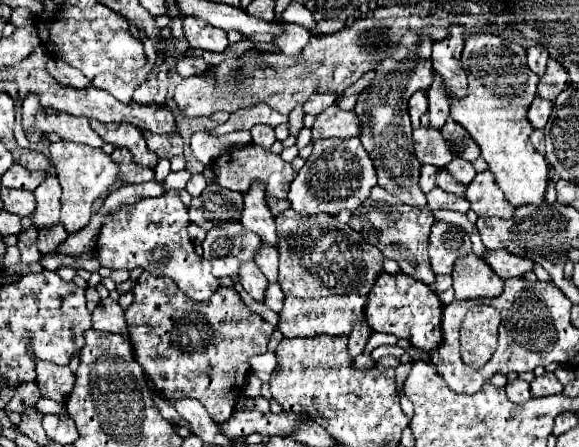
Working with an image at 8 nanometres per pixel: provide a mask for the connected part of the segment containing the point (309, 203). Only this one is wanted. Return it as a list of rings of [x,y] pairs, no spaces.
[[[328,138],[314,144],[314,150],[298,176],[290,184],[288,202],[296,212],[304,214],[332,214],[336,216],[342,210],[354,210],[368,196],[370,188],[376,186],[376,170],[374,164],[364,152],[364,146],[358,138]]]

